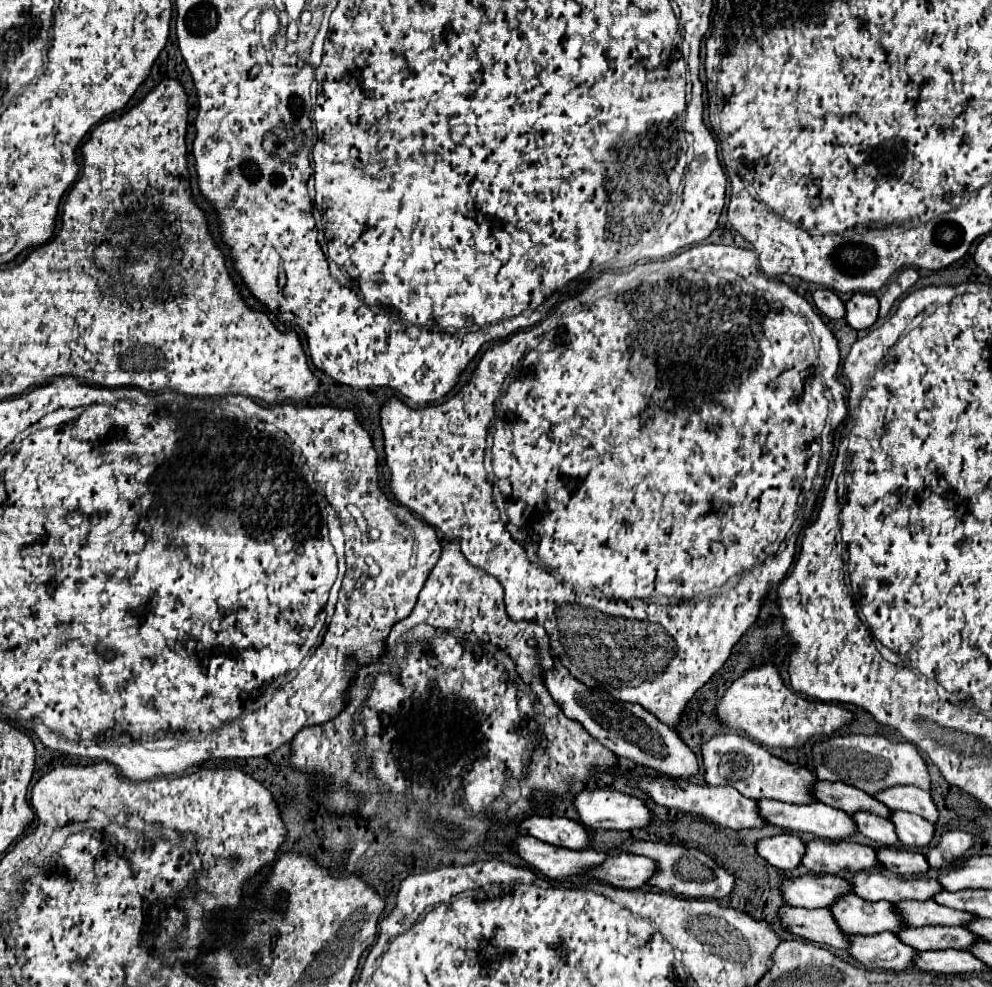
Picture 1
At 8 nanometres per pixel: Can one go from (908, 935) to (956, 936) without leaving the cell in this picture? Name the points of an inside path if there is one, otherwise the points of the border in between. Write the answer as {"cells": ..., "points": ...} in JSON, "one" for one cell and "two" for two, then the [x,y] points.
{"cells":"one","points":[[953,932]]}

